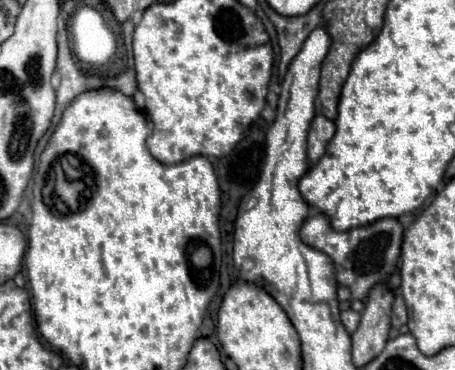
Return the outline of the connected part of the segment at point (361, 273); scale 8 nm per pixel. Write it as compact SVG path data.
M314 214L304 222L300 236L308 246L312 246L312 248L316 248L316 250L320 250L332 258L334 268L336 268L336 280L340 286L348 286L352 290L352 298L356 298L356 300L368 298L370 288L378 282L386 282L394 290L400 286L398 284L400 278L396 272L396 264L398 264L396 252L400 258L400 246L402 246L404 230L396 218L384 218L384 220L378 220L370 226L364 226L364 228L352 228L348 232L336 232L330 226L328 216Z

